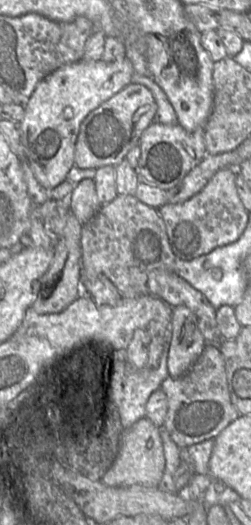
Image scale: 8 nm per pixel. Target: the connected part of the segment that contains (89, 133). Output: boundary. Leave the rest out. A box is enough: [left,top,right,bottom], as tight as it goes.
[75,83,157,169]

